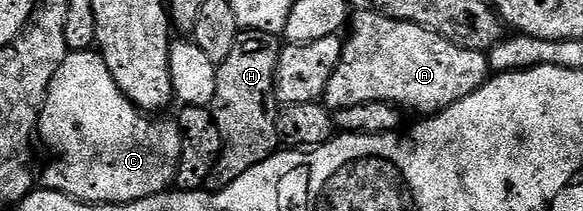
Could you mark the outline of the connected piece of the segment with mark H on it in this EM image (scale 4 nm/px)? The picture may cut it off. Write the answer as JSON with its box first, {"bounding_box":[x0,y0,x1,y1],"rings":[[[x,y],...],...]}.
{"bounding_box":[206,30,281,192],"rings":[[[241,30],[234,49],[230,49],[230,57],[216,68],[217,93],[210,110],[218,125],[218,133],[222,133],[224,148],[220,150],[214,169],[210,169],[206,187],[211,192],[234,185],[242,173],[275,155],[281,146],[276,124],[278,100],[275,96],[276,62],[281,46],[281,40],[275,35]]]}

